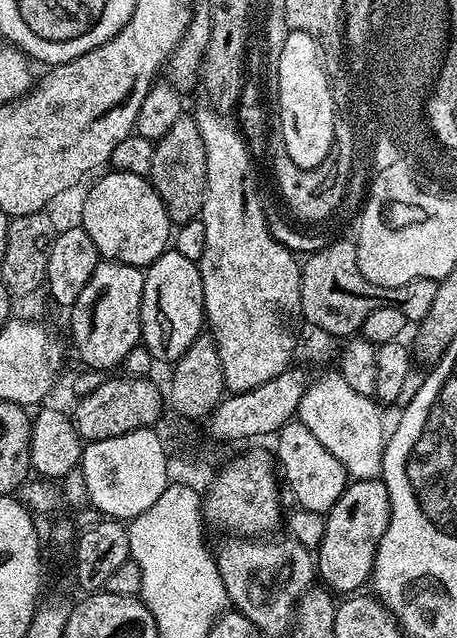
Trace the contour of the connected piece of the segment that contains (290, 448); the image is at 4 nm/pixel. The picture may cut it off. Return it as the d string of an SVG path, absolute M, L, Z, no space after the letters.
M300 419L291 420L284 425L275 435L276 441L275 461L279 466L280 476L287 489L289 484L294 499L309 513L328 513L331 507L335 507L335 503L339 503L339 495L343 495L351 480L343 463L339 463L339 459L335 459L335 455L331 455L331 451L327 451L327 447L323 447L323 443L315 439L315 435L311 435L309 428Z

